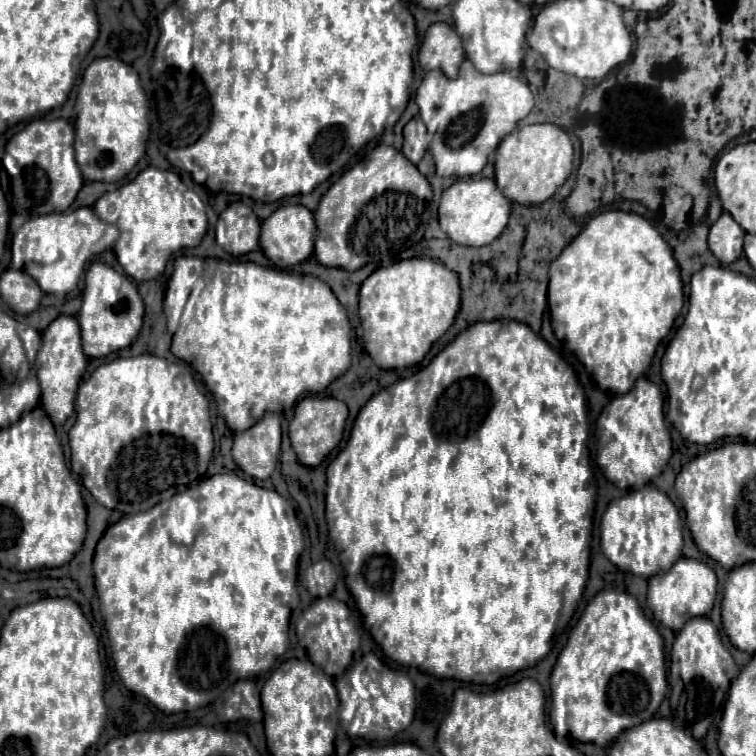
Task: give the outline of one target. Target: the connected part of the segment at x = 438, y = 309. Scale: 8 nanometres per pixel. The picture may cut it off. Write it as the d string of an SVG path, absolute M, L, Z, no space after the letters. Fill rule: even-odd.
M405 259L373 271L359 291L363 345L381 369L403 369L423 361L431 345L453 325L461 305L459 277L435 259Z

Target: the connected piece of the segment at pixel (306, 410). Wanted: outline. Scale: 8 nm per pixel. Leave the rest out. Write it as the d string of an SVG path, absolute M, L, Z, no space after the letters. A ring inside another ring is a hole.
M305 397L295 407L295 417L289 423L289 439L291 439L291 445L293 445L299 461L307 467L321 465L321 461L339 445L339 441L343 437L345 421L347 421L347 405L343 401L337 401L333 397L322 399Z

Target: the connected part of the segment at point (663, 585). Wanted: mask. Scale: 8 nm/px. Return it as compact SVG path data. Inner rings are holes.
M681 557L667 573L657 573L649 579L647 605L653 611L657 623L673 629L675 633L693 617L703 617L711 613L717 597L717 577L711 567L695 559Z

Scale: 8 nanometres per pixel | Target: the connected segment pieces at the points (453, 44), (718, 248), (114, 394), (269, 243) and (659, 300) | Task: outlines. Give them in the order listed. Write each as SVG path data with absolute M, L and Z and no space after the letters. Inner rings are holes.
M435 23L427 29L423 45L419 49L419 65L425 71L439 69L445 77L455 79L459 65L465 59L463 43L451 25Z
M721 213L721 217L711 225L709 249L721 263L729 265L743 253L743 237L745 231L735 223L735 219L729 213Z
M137 355L137 357L125 357L125 359L119 357L111 363L103 363L101 367L97 367L91 373L91 377L81 383L79 395L77 395L77 421L69 431L69 445L71 445L71 469L79 473L83 485L91 491L97 503L101 503L107 509L117 509L121 513L139 513L139 511L151 509L163 499L171 499L179 489L185 489L193 483L197 484L199 479L205 475L207 465L213 455L213 431L211 431L211 421L209 421L209 403L205 395L197 389L187 363L171 363L155 355Z
M285 205L279 207L269 219L261 225L261 249L277 267L291 267L303 263L313 255L313 245L317 237L317 225L313 213L303 205Z
M633 212L599 213L551 263L547 303L555 337L575 353L597 387L613 393L627 393L633 383L646 375L657 345L669 333L683 307L683 285L671 247L656 226Z

